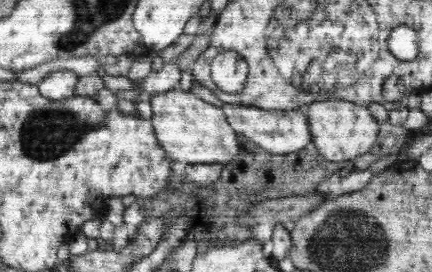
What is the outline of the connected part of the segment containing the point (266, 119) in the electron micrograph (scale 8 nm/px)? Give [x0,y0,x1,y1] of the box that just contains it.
[222,103,314,155]

